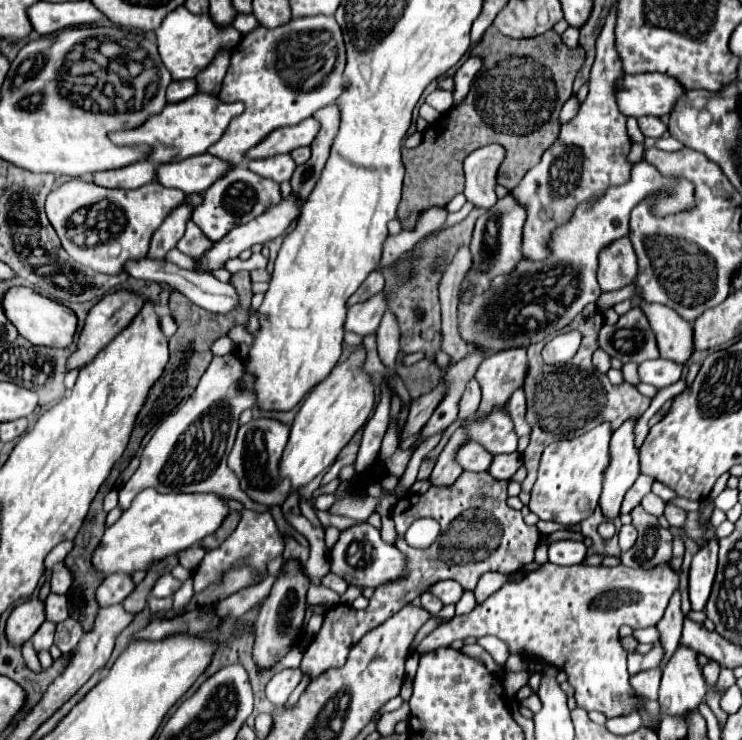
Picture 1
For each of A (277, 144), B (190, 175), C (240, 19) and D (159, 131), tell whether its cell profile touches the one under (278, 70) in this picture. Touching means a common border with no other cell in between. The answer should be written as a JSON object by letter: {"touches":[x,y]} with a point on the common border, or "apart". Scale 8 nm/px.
{"A":{"touches":[271,132]},"B":{"touches":[221,158]},"C":{"touches":[251,30]},"D":{"touches":[230,121]}}

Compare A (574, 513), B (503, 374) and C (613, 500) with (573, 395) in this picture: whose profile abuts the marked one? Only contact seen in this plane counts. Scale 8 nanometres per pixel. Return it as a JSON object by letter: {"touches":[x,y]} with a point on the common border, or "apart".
{"A":{"touches":[562,439]},"B":{"touches":[527,358]},"C":{"touches":[624,421]}}

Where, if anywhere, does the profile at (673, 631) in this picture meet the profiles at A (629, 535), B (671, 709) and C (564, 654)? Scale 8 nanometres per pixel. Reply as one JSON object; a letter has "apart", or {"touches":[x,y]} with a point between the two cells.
{"A":"apart","B":{"touches":[672,653]},"C":{"touches":[666,607]}}

